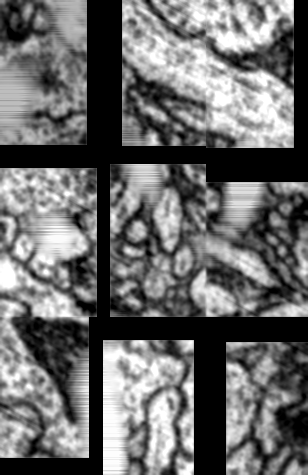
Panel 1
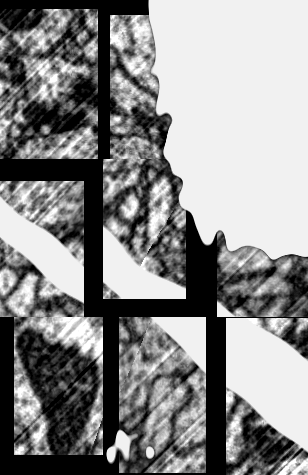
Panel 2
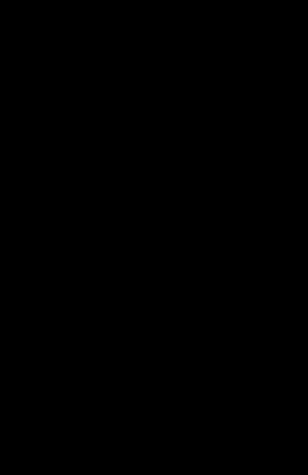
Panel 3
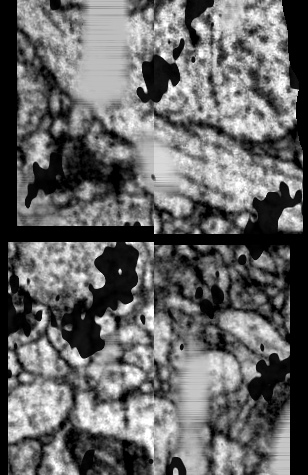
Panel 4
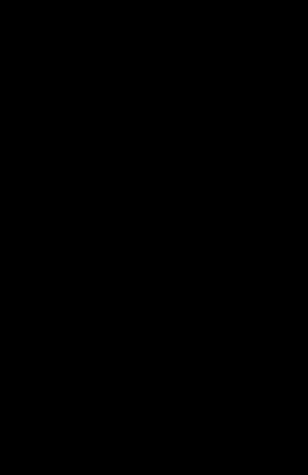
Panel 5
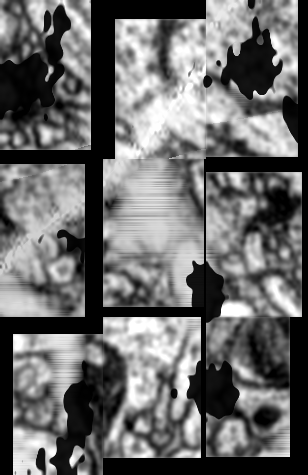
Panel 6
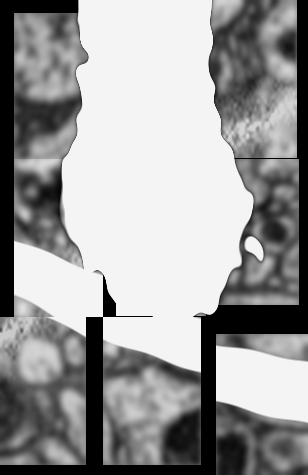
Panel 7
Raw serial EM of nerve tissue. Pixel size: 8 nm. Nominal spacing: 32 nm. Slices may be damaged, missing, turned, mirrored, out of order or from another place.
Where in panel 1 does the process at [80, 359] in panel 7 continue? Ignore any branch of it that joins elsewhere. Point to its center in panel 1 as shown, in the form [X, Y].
[184, 259]

